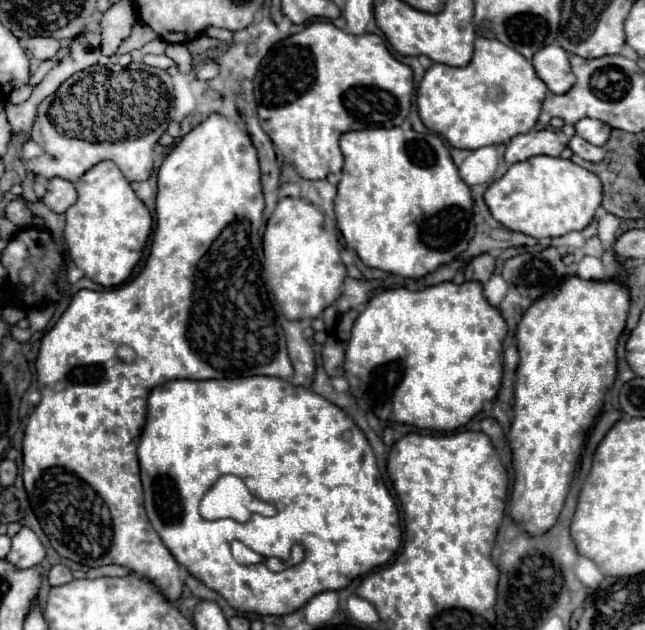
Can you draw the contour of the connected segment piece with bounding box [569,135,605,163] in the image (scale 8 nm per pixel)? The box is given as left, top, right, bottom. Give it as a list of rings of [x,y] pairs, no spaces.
[[[579,135],[571,137],[569,147],[573,149],[575,155],[579,155],[579,157],[585,159],[585,161],[593,161],[593,163],[597,163],[597,161],[601,161],[601,159],[605,157],[605,149],[603,149],[603,147],[591,145],[591,143],[587,143],[585,139],[581,139]]]

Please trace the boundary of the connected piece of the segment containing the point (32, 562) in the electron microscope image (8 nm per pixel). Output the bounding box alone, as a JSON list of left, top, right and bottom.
[5,527,45,569]

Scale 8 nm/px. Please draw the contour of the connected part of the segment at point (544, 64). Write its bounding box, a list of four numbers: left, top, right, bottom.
[531,43,575,95]

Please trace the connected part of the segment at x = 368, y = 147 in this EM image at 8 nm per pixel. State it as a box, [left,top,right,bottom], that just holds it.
[335,127,473,279]

